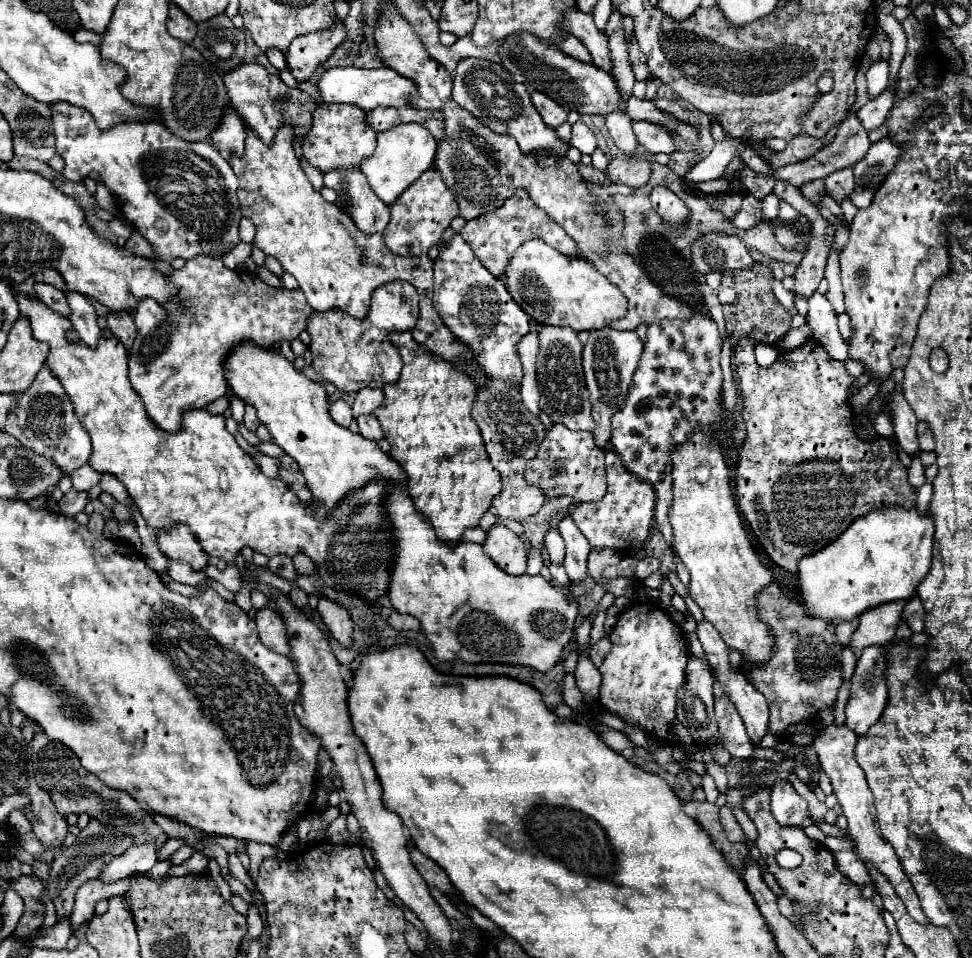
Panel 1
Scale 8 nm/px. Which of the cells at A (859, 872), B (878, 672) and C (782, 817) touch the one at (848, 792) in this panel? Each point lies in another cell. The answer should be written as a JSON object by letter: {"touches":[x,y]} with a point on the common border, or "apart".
{"A":{"touches":[858,856]},"B":{"touches":[851,729]},"C":"apart"}

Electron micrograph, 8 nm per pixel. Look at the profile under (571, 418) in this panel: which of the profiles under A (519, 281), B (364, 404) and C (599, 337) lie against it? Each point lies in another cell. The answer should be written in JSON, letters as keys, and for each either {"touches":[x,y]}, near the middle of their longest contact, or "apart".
{"A":{"touches":[559,326]},"B":"apart","C":{"touches":[587,388]}}

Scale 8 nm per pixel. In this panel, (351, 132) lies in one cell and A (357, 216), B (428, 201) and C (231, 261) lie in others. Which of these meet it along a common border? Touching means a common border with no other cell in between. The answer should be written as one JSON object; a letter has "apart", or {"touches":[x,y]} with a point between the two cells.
{"A":{"touches":[341,167]},"B":"apart","C":"apart"}

